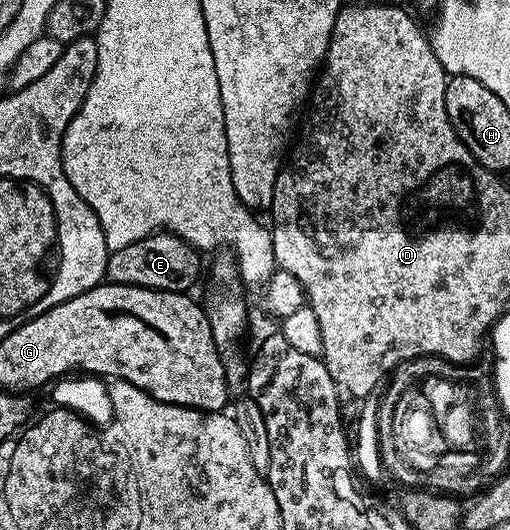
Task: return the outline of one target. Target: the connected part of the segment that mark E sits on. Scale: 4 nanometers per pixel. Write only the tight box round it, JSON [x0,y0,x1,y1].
[105,233,200,292]

